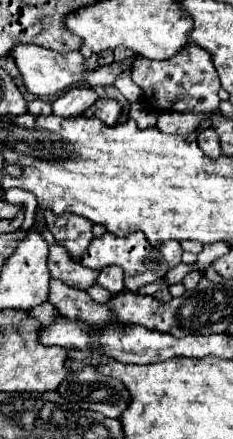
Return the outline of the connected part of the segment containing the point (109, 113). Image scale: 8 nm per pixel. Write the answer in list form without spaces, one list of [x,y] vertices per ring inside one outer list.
[[[109,98],[99,100],[91,110],[85,112],[85,116],[99,118],[101,122],[105,122],[109,126],[113,126],[119,120],[119,114],[121,114],[121,104],[117,100],[109,100]]]

